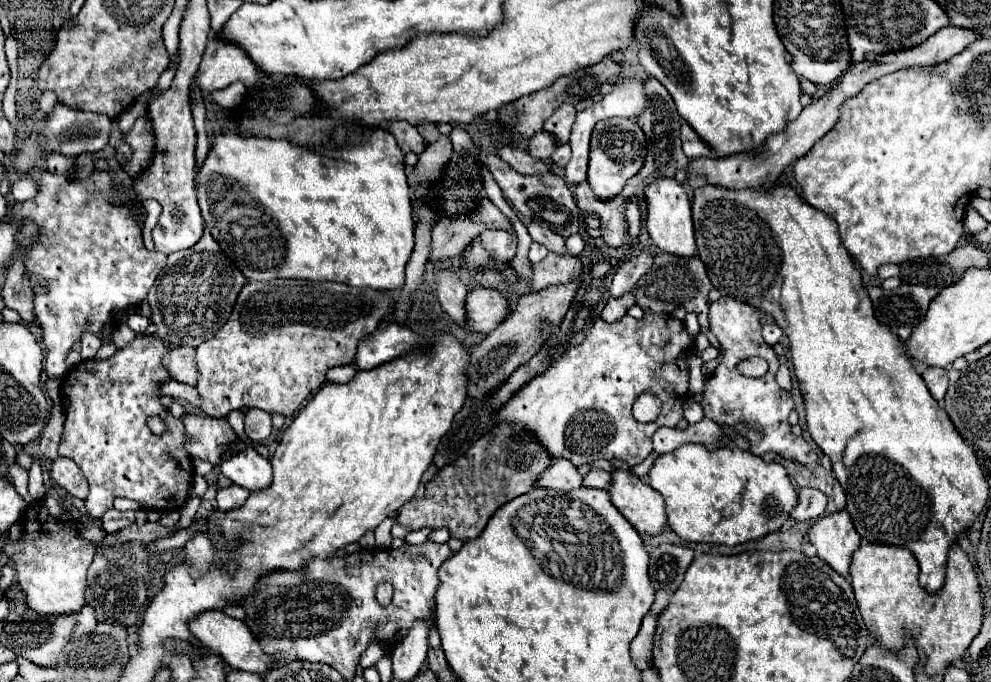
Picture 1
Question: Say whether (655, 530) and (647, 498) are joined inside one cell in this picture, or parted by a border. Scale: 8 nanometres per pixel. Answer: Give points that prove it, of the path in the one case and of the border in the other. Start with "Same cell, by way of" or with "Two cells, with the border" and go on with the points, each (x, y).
Same cell, by way of (654, 516)

